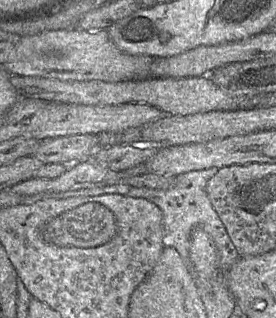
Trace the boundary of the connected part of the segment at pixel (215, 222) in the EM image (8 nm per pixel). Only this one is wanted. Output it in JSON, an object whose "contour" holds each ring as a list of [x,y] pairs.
{"contour":[[[209,168],[180,174],[175,177],[173,185],[168,189],[152,189],[147,187],[134,187],[128,184],[116,184],[63,191],[61,194],[52,195],[52,199],[98,196],[103,194],[120,194],[147,199],[156,204],[163,212],[165,226],[164,246],[175,248],[189,263],[190,233],[194,227],[200,226],[213,239],[218,250],[221,266],[228,271],[232,264],[243,256],[233,243],[224,222],[218,212],[216,213],[205,189],[207,182],[213,178],[218,171],[219,169],[217,168]]]}

